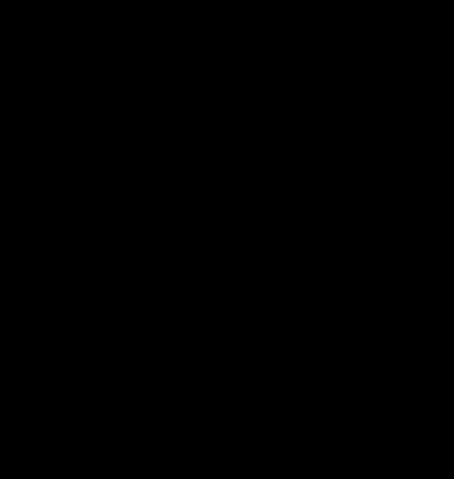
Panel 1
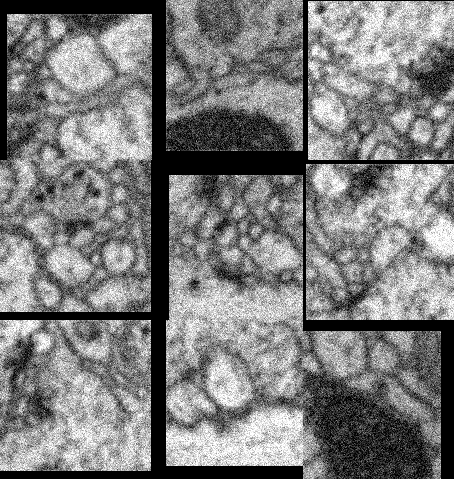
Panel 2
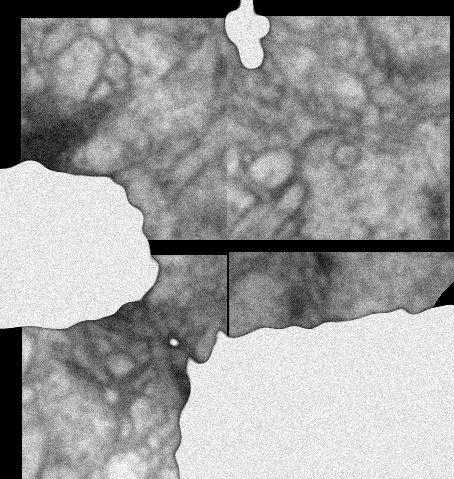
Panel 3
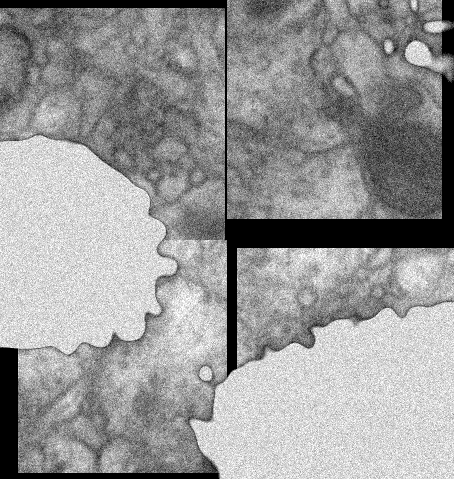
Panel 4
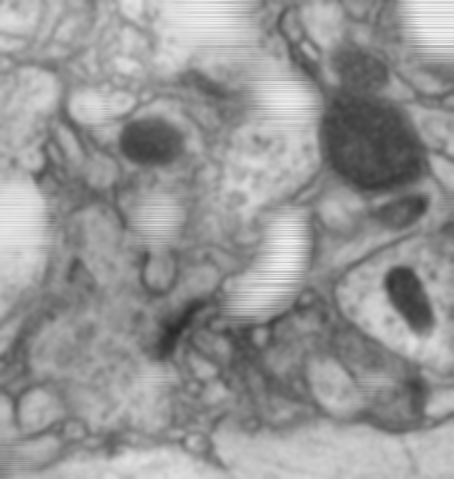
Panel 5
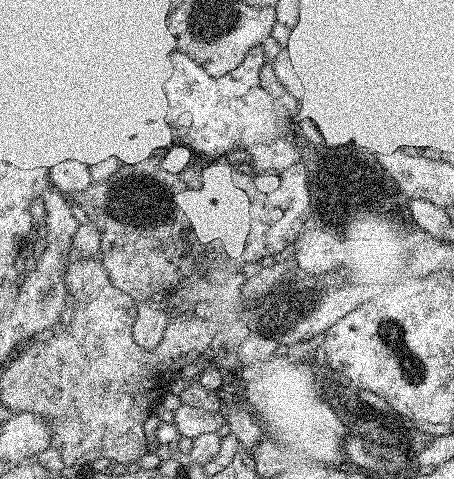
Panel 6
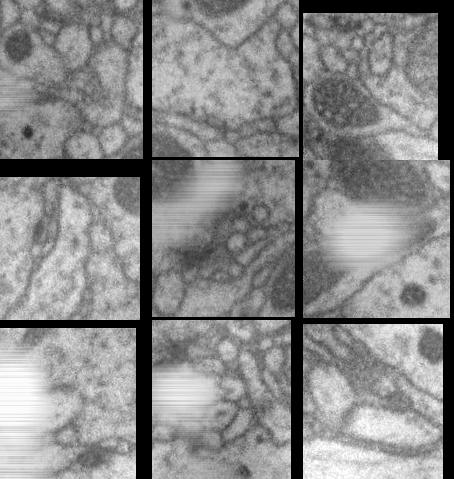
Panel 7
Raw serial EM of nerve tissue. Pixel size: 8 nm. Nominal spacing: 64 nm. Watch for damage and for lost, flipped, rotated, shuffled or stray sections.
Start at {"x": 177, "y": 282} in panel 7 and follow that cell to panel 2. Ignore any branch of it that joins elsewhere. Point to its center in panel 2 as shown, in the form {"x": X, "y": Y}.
{"x": 328, "y": 108}

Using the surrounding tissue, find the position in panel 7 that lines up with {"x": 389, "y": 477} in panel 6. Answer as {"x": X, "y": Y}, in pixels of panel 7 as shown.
{"x": 407, "y": 448}

